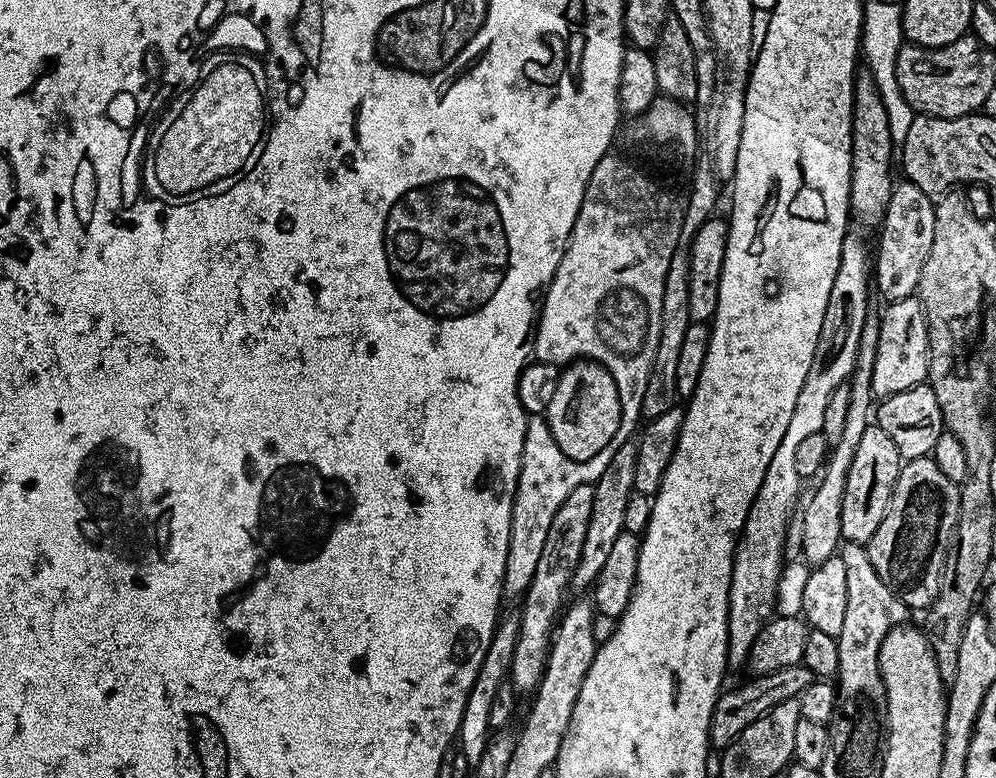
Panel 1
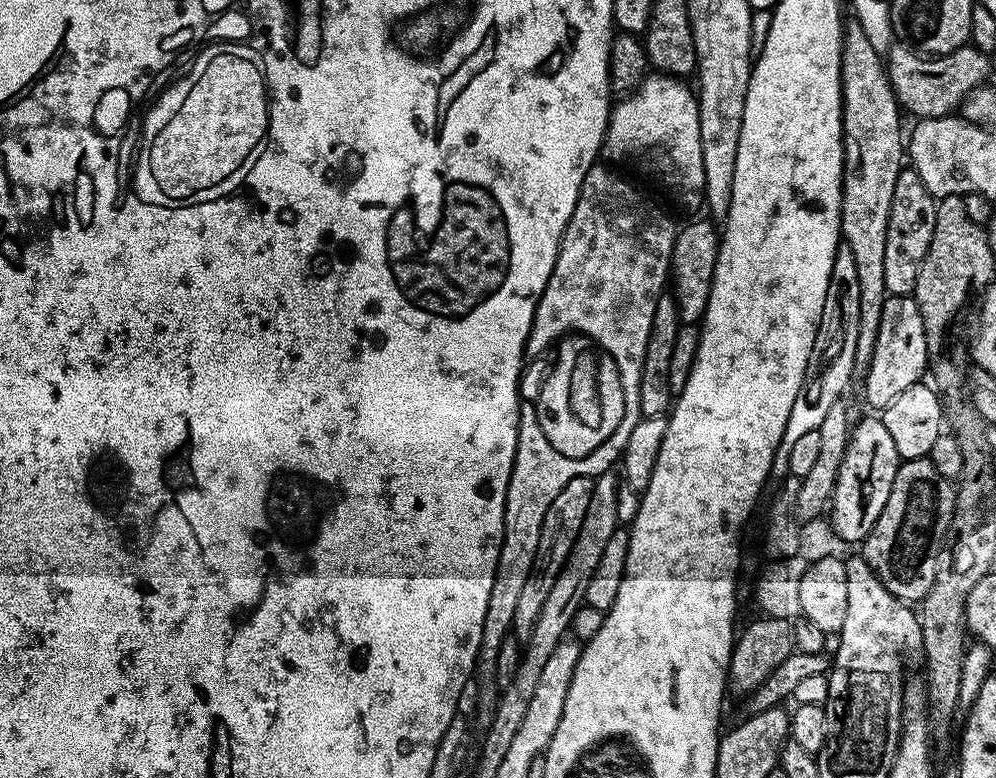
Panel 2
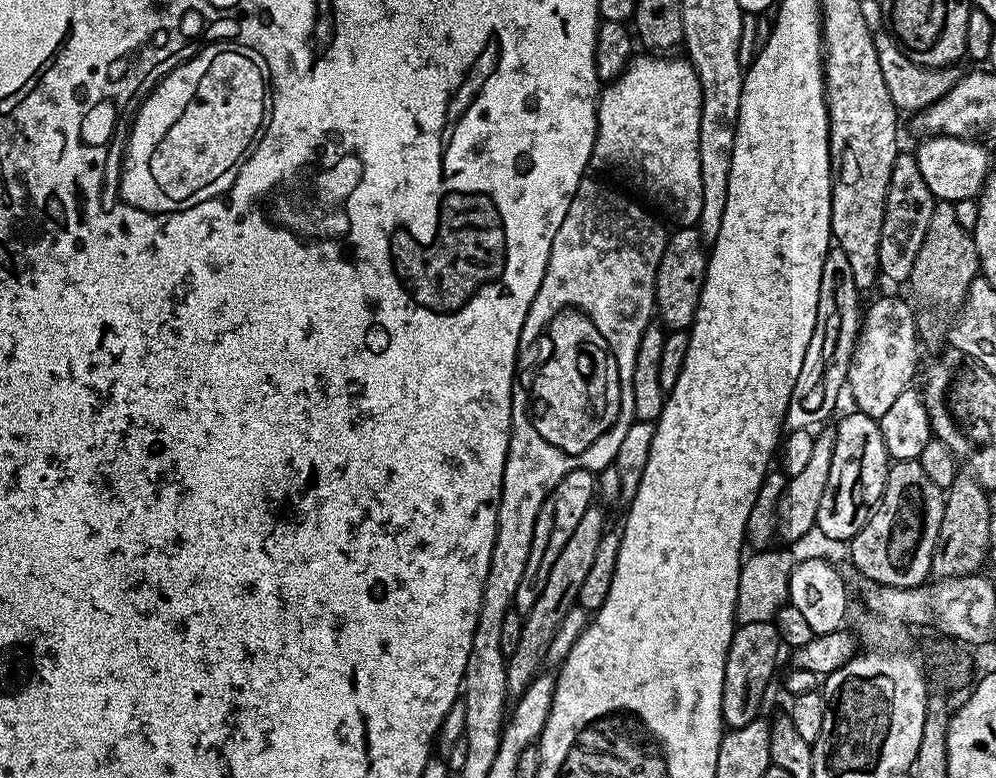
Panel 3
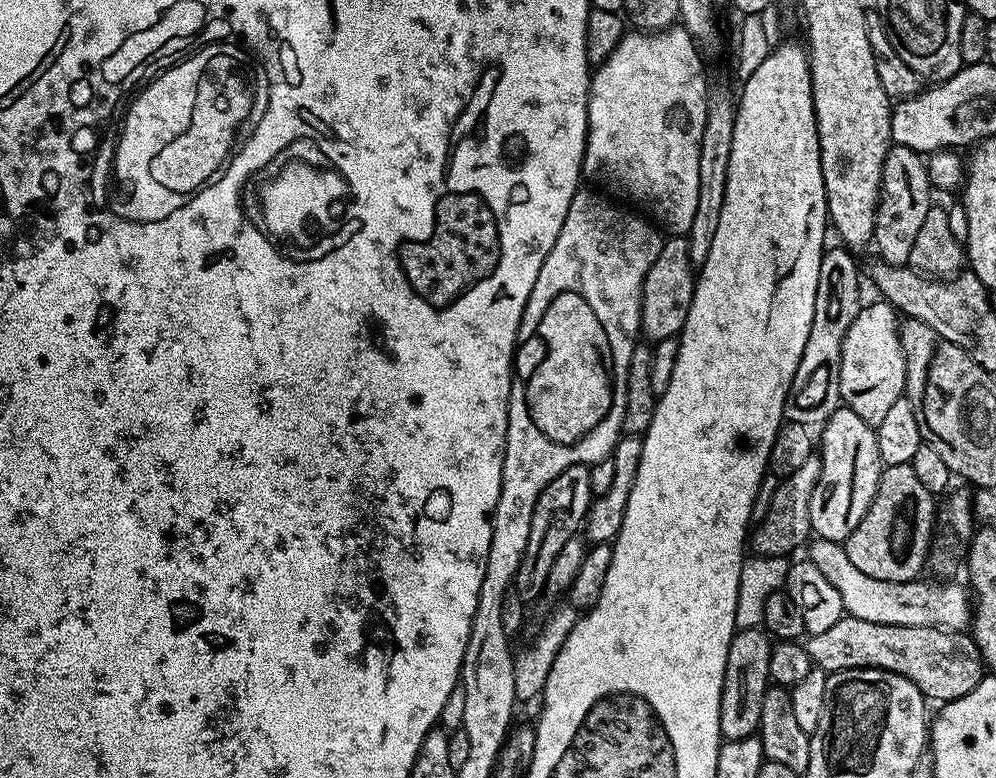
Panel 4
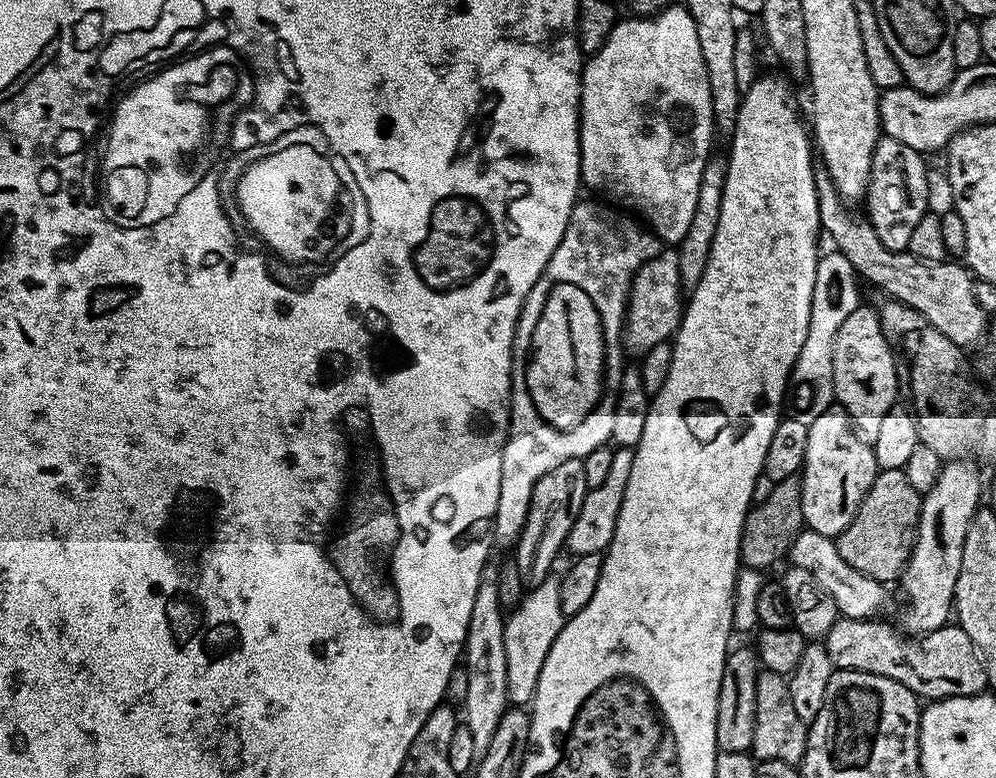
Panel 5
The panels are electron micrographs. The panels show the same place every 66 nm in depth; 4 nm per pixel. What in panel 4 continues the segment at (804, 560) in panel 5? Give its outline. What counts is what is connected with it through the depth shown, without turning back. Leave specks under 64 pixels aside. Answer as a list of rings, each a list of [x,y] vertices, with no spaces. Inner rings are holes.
[[[816,538],[809,543],[807,550],[807,559],[814,562],[818,570],[824,568],[822,575],[834,585],[834,590],[838,590],[845,613],[854,618],[862,618],[862,622],[878,622],[879,624],[910,626],[911,628],[947,628],[950,632],[965,631],[972,623],[974,604],[970,599],[969,589],[963,583],[961,583],[962,585],[952,584],[956,582],[927,584],[924,578],[917,578],[910,582],[882,582],[882,578],[870,578],[870,574],[862,574],[862,570],[858,570],[858,566],[854,566],[854,562],[850,562],[850,554],[846,554],[843,543]]]

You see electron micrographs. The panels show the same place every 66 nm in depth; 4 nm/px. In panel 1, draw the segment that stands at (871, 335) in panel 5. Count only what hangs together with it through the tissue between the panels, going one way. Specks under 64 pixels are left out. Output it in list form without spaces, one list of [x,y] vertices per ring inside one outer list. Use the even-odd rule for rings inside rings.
[[[916,296],[891,301],[880,316],[878,358],[874,358],[872,395],[876,398],[893,396],[902,390],[925,383],[928,378],[928,323],[924,307]]]

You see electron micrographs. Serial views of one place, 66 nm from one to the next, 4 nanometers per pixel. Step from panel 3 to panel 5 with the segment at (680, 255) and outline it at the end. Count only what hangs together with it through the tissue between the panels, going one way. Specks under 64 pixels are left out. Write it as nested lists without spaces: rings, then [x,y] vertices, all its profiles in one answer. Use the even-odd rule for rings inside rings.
[[[672,246],[661,247],[654,258],[650,258],[636,271],[628,291],[628,303],[622,321],[622,348],[635,358],[643,358],[654,346],[671,341],[680,329],[686,303],[678,274],[678,254]]]

